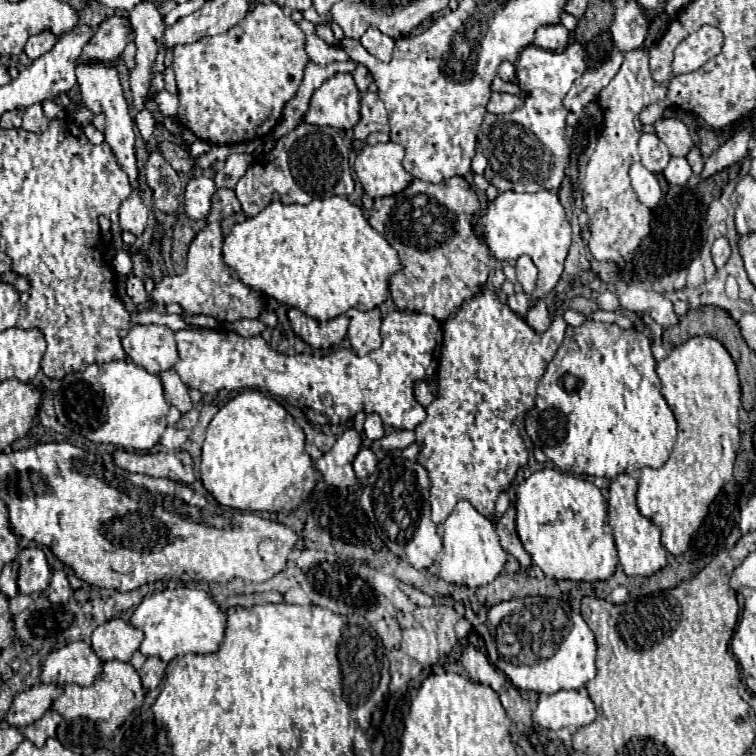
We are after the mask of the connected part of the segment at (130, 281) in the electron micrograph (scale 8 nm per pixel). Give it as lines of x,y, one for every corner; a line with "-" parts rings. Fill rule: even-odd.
129,276
129,278
127,278
127,296
129,296
135,304
145,304
145,302
147,302
145,284
143,284
141,278
137,278
137,276

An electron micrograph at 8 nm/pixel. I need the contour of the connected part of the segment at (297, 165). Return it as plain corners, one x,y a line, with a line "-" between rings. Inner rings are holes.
303,122
287,136
279,138
273,150
245,172
235,186
235,194
243,206
243,212
251,218
275,198
283,204
309,204
315,198
349,196
353,188
355,182
349,168
349,150
341,132
331,126

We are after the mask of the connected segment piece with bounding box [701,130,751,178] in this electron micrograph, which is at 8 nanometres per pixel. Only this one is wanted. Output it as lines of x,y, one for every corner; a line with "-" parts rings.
739,130
731,140
727,140
717,152
713,152
707,160
705,166
701,170
701,178
709,178
725,168
729,168
731,164
739,162
745,158
747,154
747,142
749,142
749,130

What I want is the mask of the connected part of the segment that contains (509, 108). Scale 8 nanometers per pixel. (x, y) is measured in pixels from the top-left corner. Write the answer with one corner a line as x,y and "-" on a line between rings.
493,92
491,98
489,98
489,104
487,104
487,112
493,112
493,114
507,114
507,112
513,112
517,108
521,108
523,102
519,96
513,96
513,94
497,94

